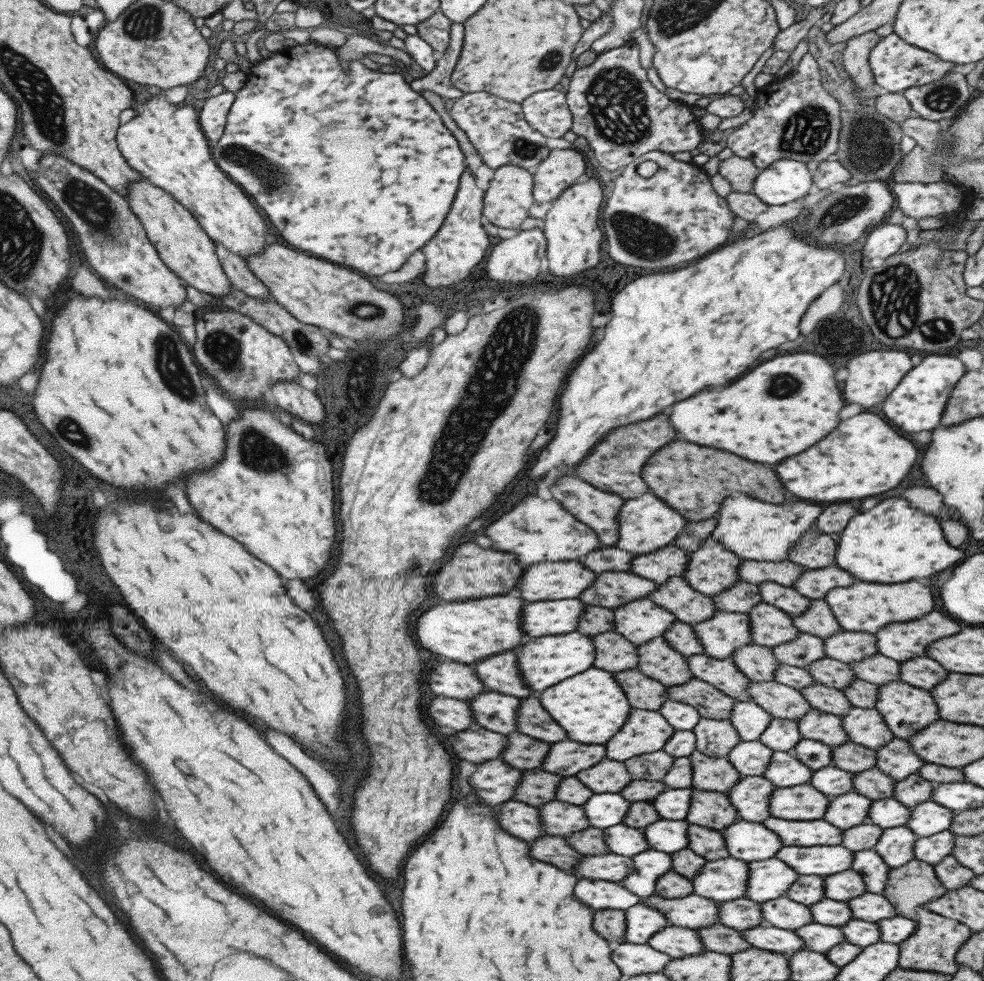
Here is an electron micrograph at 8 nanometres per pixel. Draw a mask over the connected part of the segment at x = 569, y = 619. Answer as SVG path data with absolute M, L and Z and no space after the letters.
M578 598L525 602L521 607L521 630L527 639L573 632L583 607Z

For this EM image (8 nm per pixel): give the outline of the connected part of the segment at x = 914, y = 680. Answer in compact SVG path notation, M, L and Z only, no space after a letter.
M917 656L899 662L899 681L928 691L935 686L941 678L945 678L945 670L937 666L937 662Z

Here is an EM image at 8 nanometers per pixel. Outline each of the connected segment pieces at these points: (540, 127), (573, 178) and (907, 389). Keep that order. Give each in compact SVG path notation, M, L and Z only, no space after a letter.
M539 90L520 102L521 114L545 138L561 138L572 125L566 96L558 90Z
M553 148L532 170L533 200L536 204L551 202L561 191L584 178L585 162L579 150Z
M925 356L915 368L911 368L901 382L895 386L895 390L883 400L881 412L883 416L897 426L903 432L921 432L921 430L933 430L939 424L943 404L949 396L949 384L953 384L963 376L965 368L957 358L949 356Z

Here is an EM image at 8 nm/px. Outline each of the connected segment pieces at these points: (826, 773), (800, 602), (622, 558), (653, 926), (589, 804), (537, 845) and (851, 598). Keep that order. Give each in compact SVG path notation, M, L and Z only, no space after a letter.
M829 764L819 770L814 770L808 783L821 794L832 798L852 790L851 777L853 777L852 773Z
M761 582L756 586L761 594L761 602L776 606L790 617L799 615L809 605L809 599L801 596L792 587L781 586L773 582Z
M611 545L608 548L595 548L588 554L576 560L578 564L595 573L605 571L627 571L629 572L630 561L633 556L618 546Z
M637 902L624 910L625 935L623 940L629 944L645 944L647 939L667 926L667 918L659 910L648 908Z
M602 792L593 793L581 807L589 827L604 829L623 822L629 803L618 793Z
M541 835L529 841L529 856L539 862L549 863L551 866L571 872L583 855L571 848L564 837Z
M855 582L847 588L833 588L825 594L827 602L841 631L867 632L875 634L887 622L913 620L931 610L931 592L919 582L901 584L875 584L875 582Z

